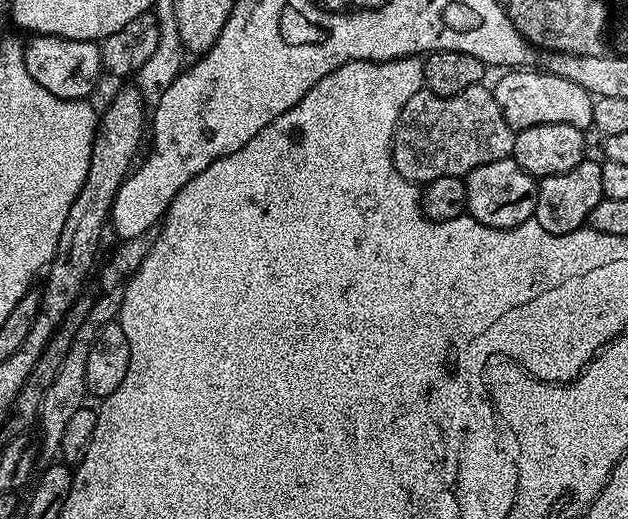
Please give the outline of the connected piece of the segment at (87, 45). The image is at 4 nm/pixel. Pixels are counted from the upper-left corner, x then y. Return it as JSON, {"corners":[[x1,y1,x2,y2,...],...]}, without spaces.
{"corners":[[33,35,28,40,23,45,27,75,31,75,31,79,43,87,43,91,51,91,51,95,59,99,80,101,88,98,88,93,96,87,97,80,103,77,101,46,98,42,44,35]]}

